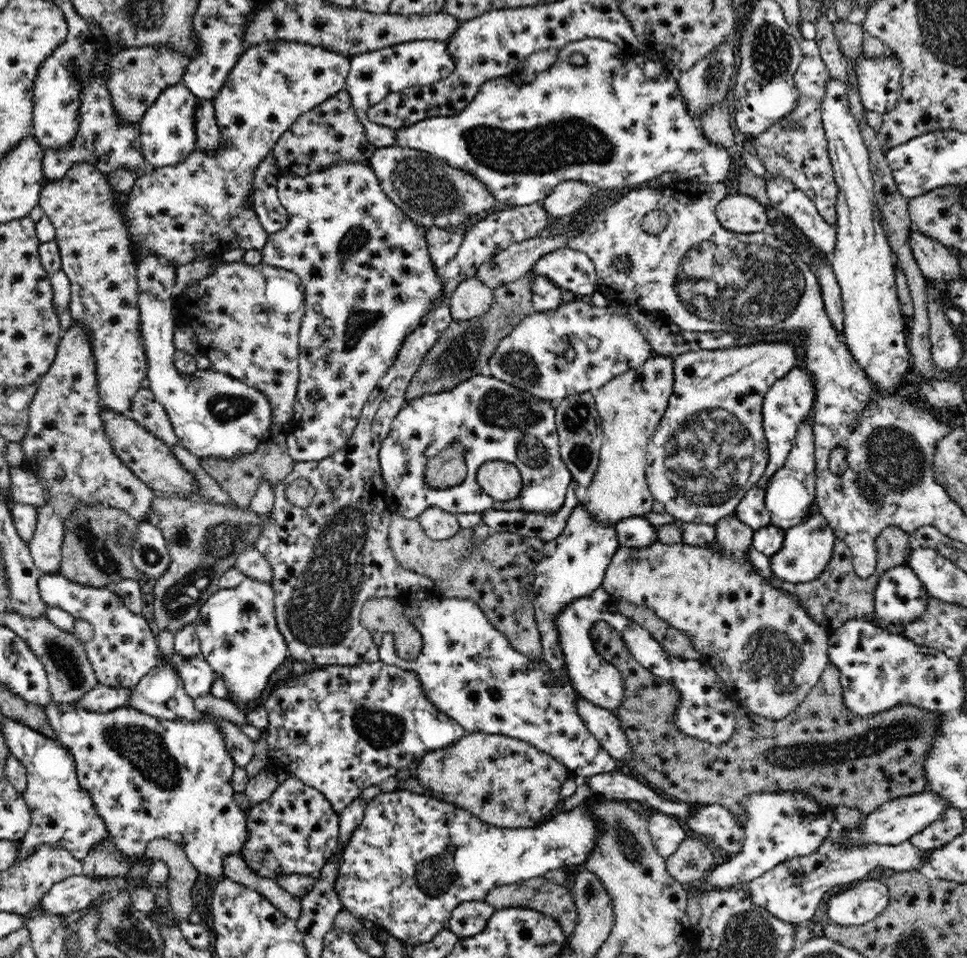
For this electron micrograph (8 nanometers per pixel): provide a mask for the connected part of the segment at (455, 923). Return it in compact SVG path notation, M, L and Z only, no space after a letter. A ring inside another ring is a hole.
M486 901L461 902L452 911L449 929L460 938L480 934L486 928L496 908Z

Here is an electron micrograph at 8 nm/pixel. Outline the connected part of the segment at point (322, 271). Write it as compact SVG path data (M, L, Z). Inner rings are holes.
M341 159L340 162L320 167L305 176L282 176L277 182L277 195L290 219L282 230L268 236L268 242L262 248L261 264L289 270L290 273L301 278L305 288L305 310L298 334L299 345L301 346L301 354L298 358L299 382L293 406L293 418L288 428L286 447L288 447L288 454L294 459L294 462L319 461L328 458L329 455L334 454L348 442L349 436L356 428L357 419L360 418L365 402L372 390L375 389L377 382L392 366L393 359L401 350L405 338L413 330L416 330L424 316L436 308L436 302L446 300L446 283L443 282L441 271L436 269L432 261L429 243L427 242L427 227L420 226L418 222L410 219L396 206L395 202L392 202L392 199L380 186L379 179L370 165L359 161L351 162L350 159ZM314 390L321 394L321 399L310 399L310 392L314 392Z

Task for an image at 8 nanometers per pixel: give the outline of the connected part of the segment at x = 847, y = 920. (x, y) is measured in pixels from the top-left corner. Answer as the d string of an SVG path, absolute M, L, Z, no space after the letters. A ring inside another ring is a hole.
M864 878L857 881L853 887L831 896L826 903L828 918L831 924L860 926L874 920L886 908L889 898L889 890L882 880Z

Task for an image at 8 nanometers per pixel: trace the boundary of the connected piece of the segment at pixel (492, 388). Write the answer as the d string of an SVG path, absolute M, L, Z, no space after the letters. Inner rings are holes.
M487 372L459 383L448 392L410 399L392 420L390 432L379 450L387 504L401 517L414 520L430 508L455 515L490 509L536 514L560 510L573 478L559 451L555 409L556 403L550 399L519 390ZM456 440L465 447L465 479L456 486L431 486L426 481L427 462ZM491 460L513 464L520 471L523 485L516 498L496 500L478 484L477 470Z

